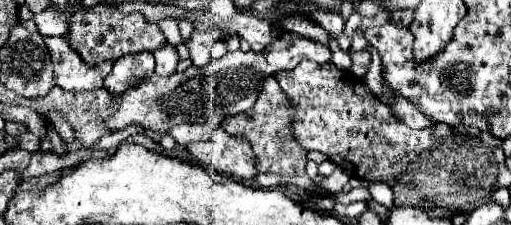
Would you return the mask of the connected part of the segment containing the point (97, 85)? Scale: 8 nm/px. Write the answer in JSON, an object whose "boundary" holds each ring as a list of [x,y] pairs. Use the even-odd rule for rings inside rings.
{"boundary":[[[47,37],[45,39],[53,65],[55,65],[55,83],[67,91],[83,89],[101,89],[105,75],[111,71],[113,63],[101,63],[101,67],[89,67],[67,43],[65,37]]]}

